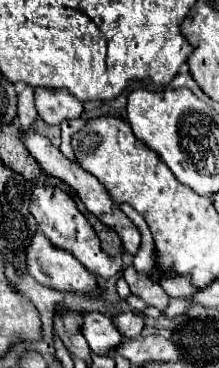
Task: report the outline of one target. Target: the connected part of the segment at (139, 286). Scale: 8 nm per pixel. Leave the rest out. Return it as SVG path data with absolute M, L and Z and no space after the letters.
M128 265L124 269L124 279L130 285L130 291L140 297L146 305L156 307L156 309L166 309L170 297L166 295L166 291L160 287L158 281L154 281L150 275L146 273L138 273L134 271L132 265Z

